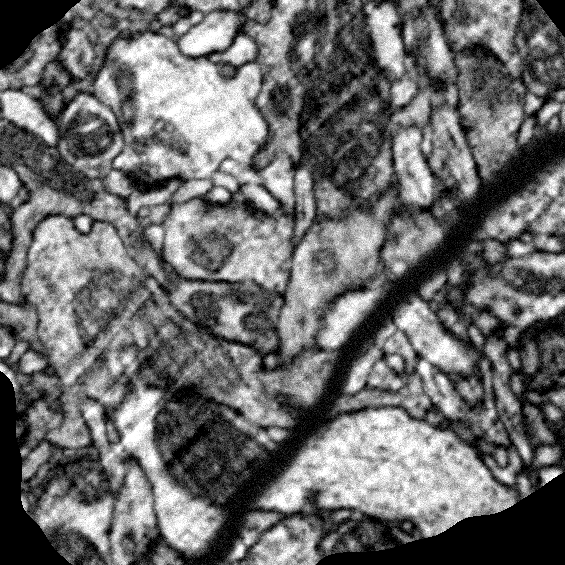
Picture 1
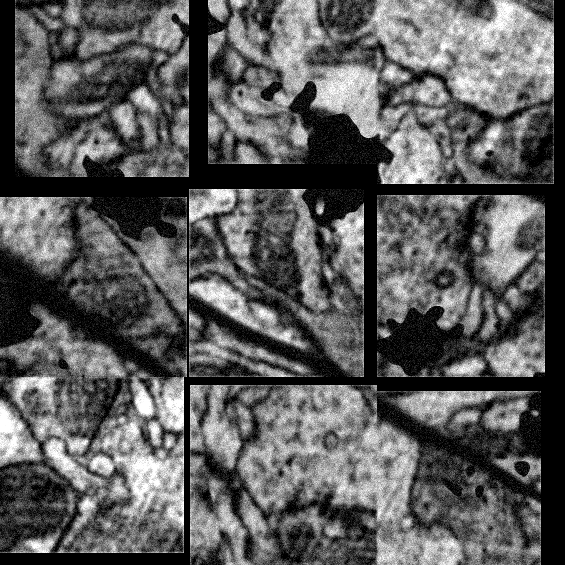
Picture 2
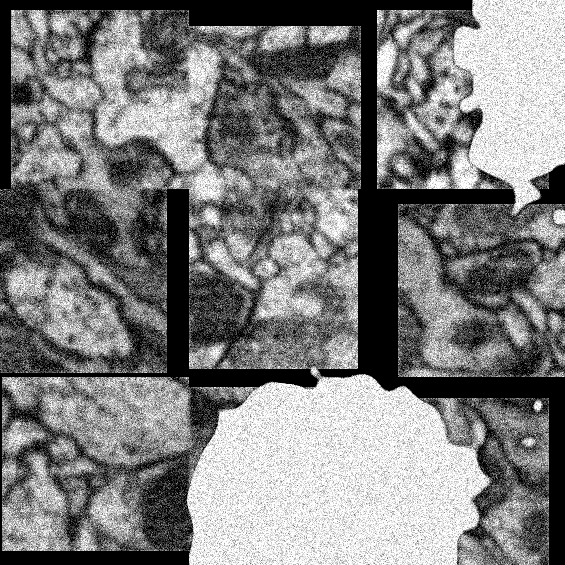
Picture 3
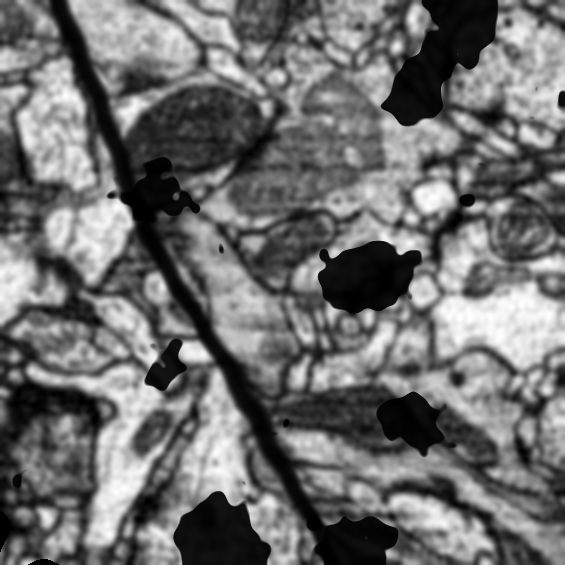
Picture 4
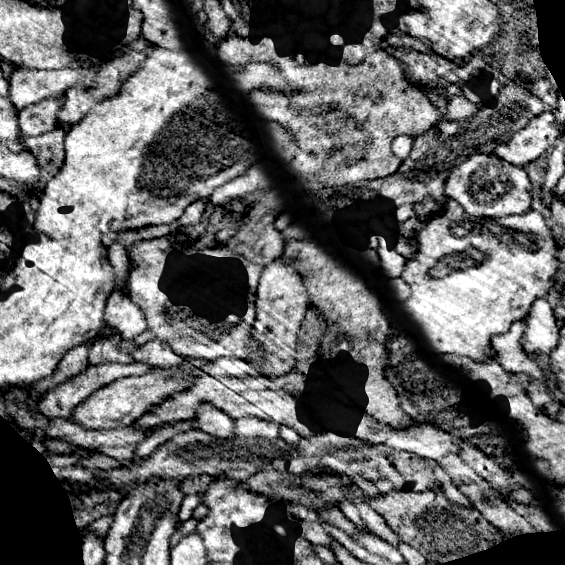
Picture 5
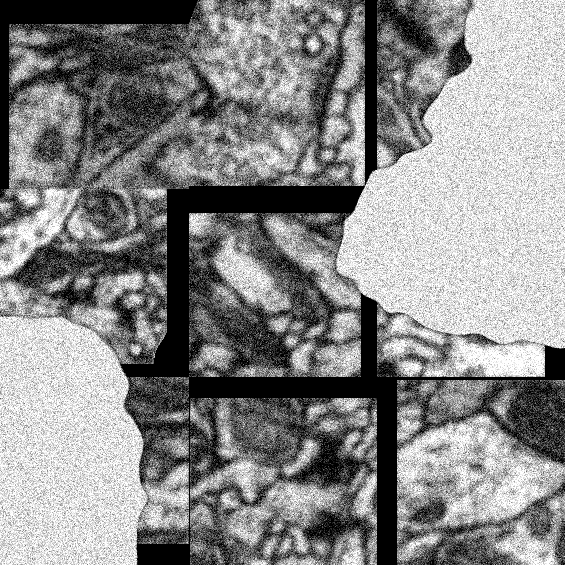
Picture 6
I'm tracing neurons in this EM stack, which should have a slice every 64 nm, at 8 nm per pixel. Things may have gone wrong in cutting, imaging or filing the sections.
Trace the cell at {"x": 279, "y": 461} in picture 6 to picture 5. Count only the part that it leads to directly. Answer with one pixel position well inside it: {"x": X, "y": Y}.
{"x": 341, "y": 142}

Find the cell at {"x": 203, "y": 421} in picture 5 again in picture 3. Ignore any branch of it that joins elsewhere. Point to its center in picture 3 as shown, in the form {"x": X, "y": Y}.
{"x": 468, "y": 552}

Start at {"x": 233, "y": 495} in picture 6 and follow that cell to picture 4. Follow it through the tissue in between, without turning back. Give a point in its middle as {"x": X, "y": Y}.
{"x": 277, "y": 78}

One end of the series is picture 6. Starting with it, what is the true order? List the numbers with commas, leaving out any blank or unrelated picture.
6, 2, 3, 4, 1, 5

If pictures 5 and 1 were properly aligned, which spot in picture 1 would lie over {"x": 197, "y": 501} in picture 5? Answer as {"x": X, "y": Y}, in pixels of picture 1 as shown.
{"x": 511, "y": 245}

